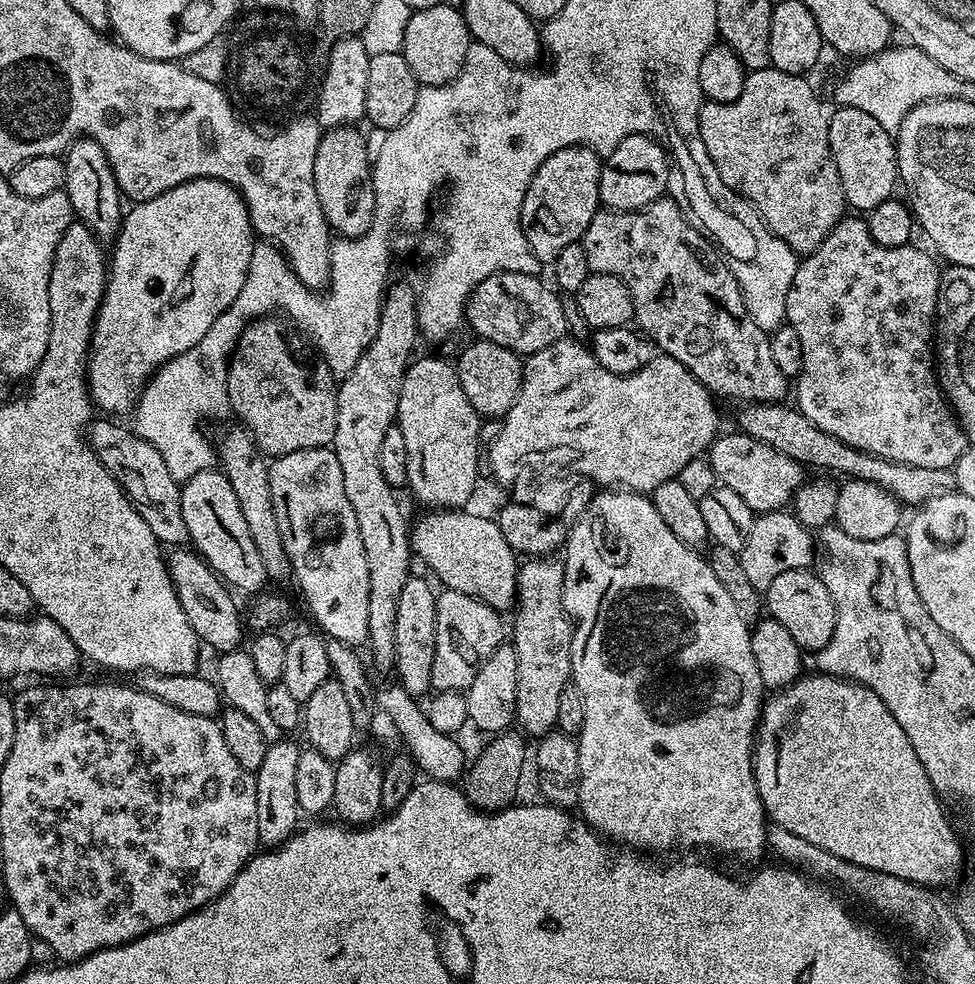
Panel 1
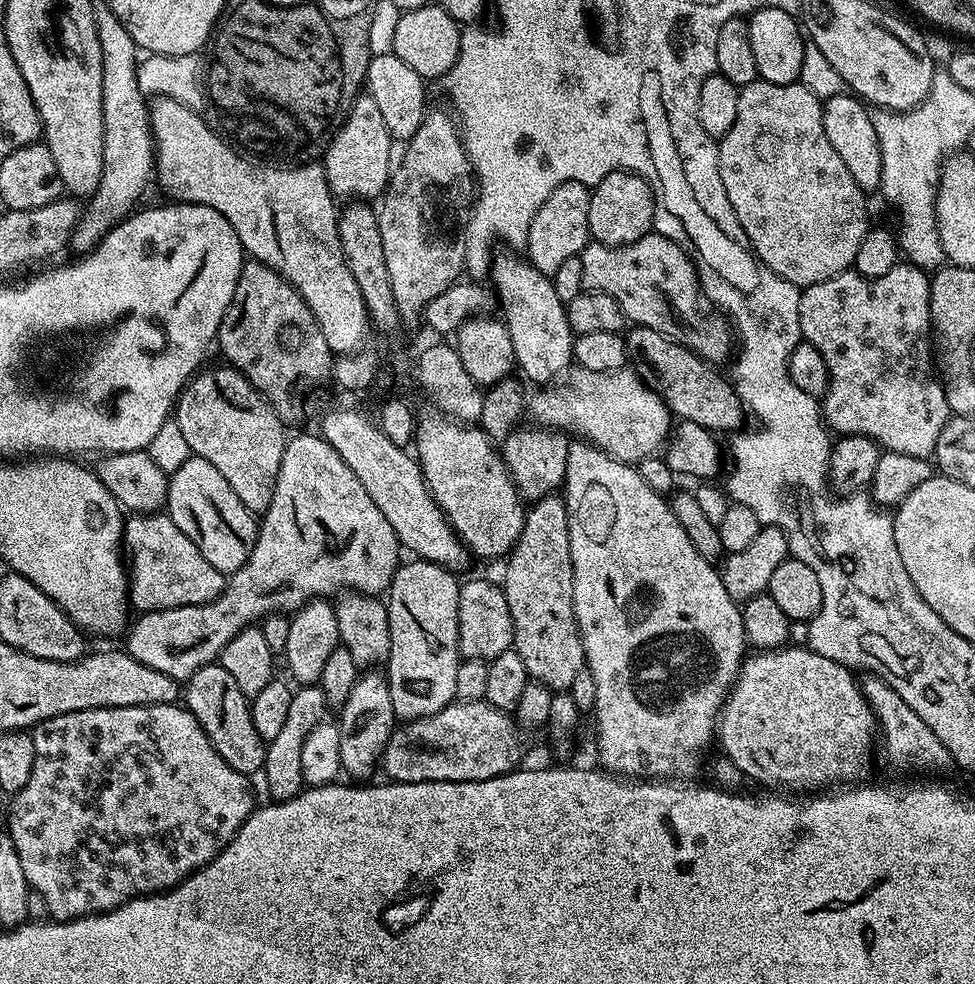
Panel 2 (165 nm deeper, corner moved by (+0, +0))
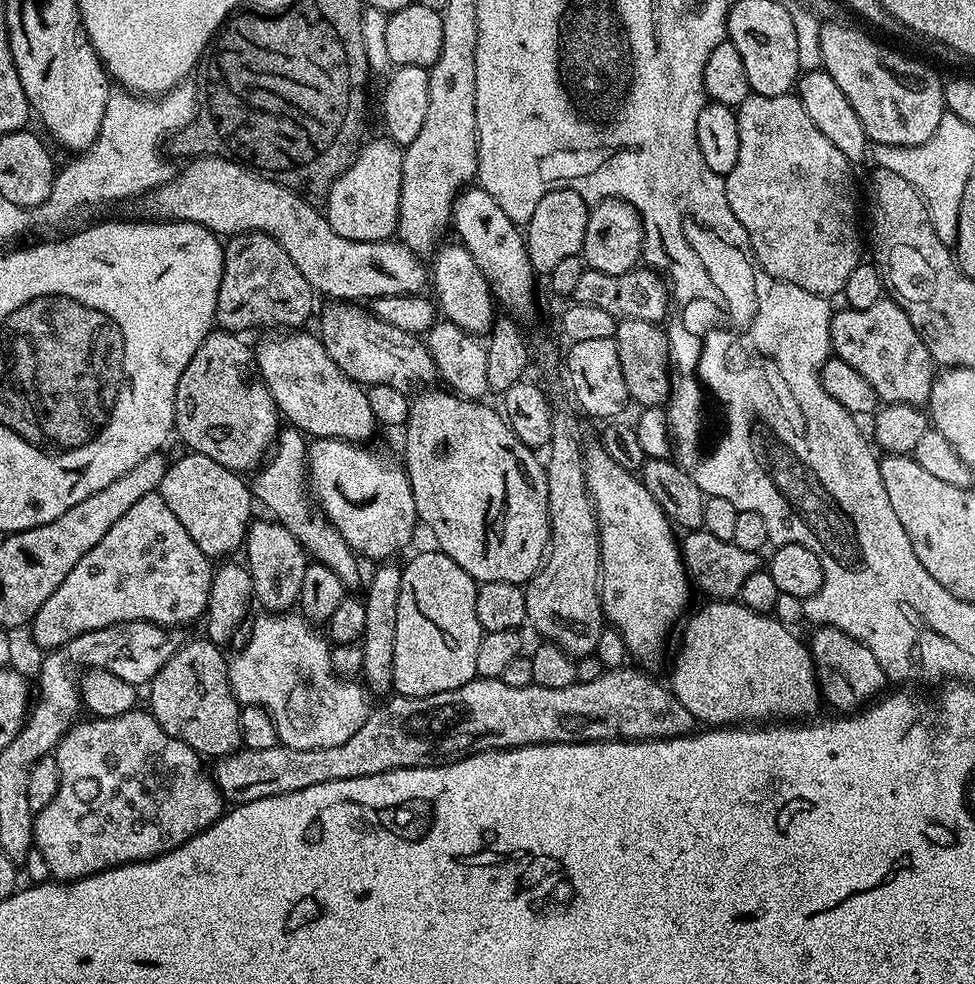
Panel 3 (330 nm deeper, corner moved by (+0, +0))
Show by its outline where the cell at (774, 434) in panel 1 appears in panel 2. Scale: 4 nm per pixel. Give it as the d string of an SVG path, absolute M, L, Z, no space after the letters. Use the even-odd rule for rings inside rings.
M632 326L624 336L624 345L636 375L663 398L673 417L697 423L713 434L732 434L743 425L740 423L746 417L746 409L729 377L719 376L713 365L669 333Z

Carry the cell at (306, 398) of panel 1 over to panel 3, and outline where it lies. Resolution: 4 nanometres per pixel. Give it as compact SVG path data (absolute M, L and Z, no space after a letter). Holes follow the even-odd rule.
M239 232L236 236L227 237L224 244L224 273L218 290L215 323L225 332L248 334L251 328L260 328L263 324L281 324L284 330L300 330L312 316L312 287L302 278L298 266L290 262L290 254L286 254L277 240L267 236L265 232Z

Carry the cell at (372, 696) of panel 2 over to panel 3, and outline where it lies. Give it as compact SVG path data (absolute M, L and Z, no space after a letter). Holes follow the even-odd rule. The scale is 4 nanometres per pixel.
M384 562L372 577L367 577L362 592L366 610L366 626L362 637L362 680L369 693L377 692L380 698L393 691L394 674L394 630L398 630L398 590L402 590L402 568L396 562ZM368 584L368 589L367 588ZM388 692L388 693L387 693Z

